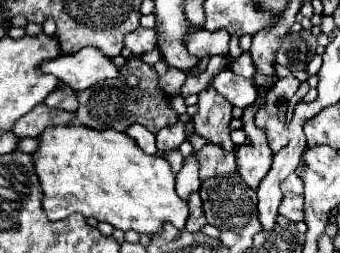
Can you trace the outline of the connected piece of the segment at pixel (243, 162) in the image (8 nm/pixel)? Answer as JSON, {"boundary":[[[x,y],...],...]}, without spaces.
{"boundary":[[[260,93],[260,99],[256,105],[244,109],[244,117],[242,117],[242,123],[244,123],[244,131],[248,133],[250,137],[250,145],[242,145],[238,147],[238,155],[236,155],[236,161],[238,161],[238,173],[242,175],[244,183],[250,187],[250,189],[258,189],[258,183],[266,177],[266,173],[270,171],[270,165],[272,165],[272,149],[268,147],[268,141],[266,141],[266,133],[262,129],[258,129],[254,125],[254,113],[258,109],[258,105],[262,103],[264,99],[264,93]]]}

